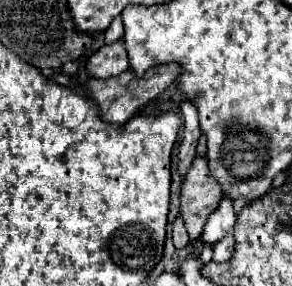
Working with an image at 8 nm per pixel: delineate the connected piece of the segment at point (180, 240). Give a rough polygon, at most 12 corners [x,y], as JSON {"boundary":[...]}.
{"boundary":[[180,215],[172,227],[172,241],[176,249],[184,249],[190,243],[186,227]]}

